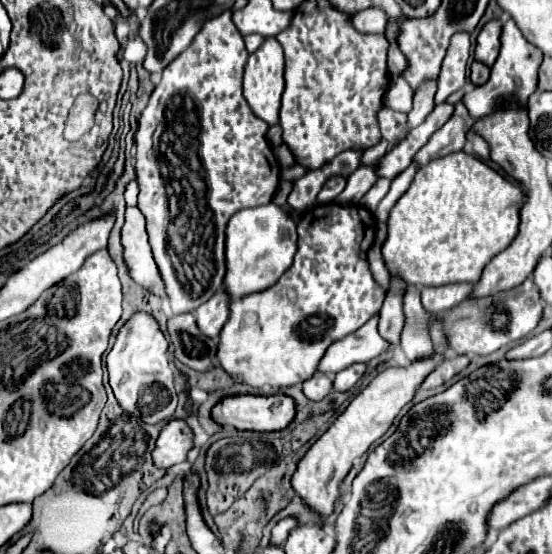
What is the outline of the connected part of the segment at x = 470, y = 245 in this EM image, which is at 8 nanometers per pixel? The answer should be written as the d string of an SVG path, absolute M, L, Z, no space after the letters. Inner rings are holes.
M456 151L446 157L430 161L418 169L410 189L398 199L388 219L388 239L382 245L382 257L390 273L400 275L410 285L448 285L448 283L478 283L486 263L504 251L518 235L520 209L526 193L520 185L510 183L496 169L478 157Z

